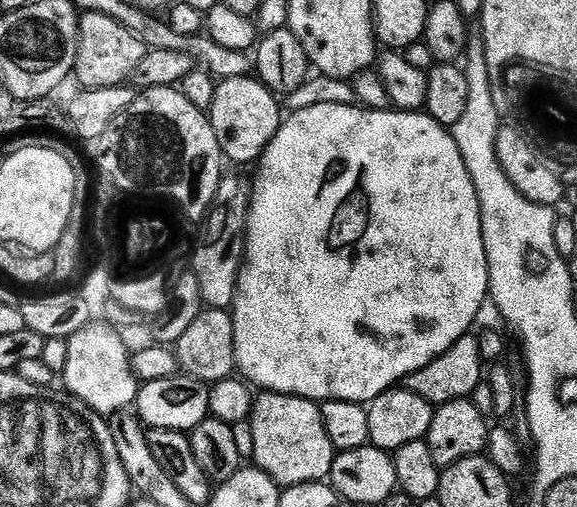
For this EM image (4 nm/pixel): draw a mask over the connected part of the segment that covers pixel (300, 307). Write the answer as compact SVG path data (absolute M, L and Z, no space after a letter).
M311 104L293 113L288 120L286 117L259 157L254 169L255 188L253 184L249 192L251 206L247 214L247 246L235 287L231 321L238 371L243 371L242 375L256 389L283 392L287 396L304 396L316 402L348 400L366 405L376 400L382 392L390 392L400 382L406 381L409 374L429 366L429 362L445 354L453 342L468 335L483 303L488 303L489 285L479 199L469 172L465 170L461 152L457 150L454 135L422 111L373 112L351 104Z

